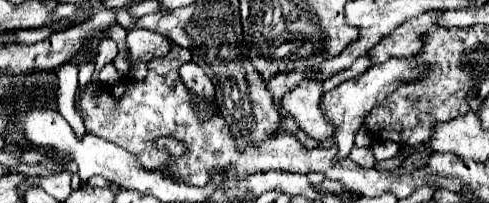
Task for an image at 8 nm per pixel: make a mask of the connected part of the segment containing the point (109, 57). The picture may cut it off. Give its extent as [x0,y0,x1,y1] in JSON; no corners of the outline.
[92,37,118,84]

